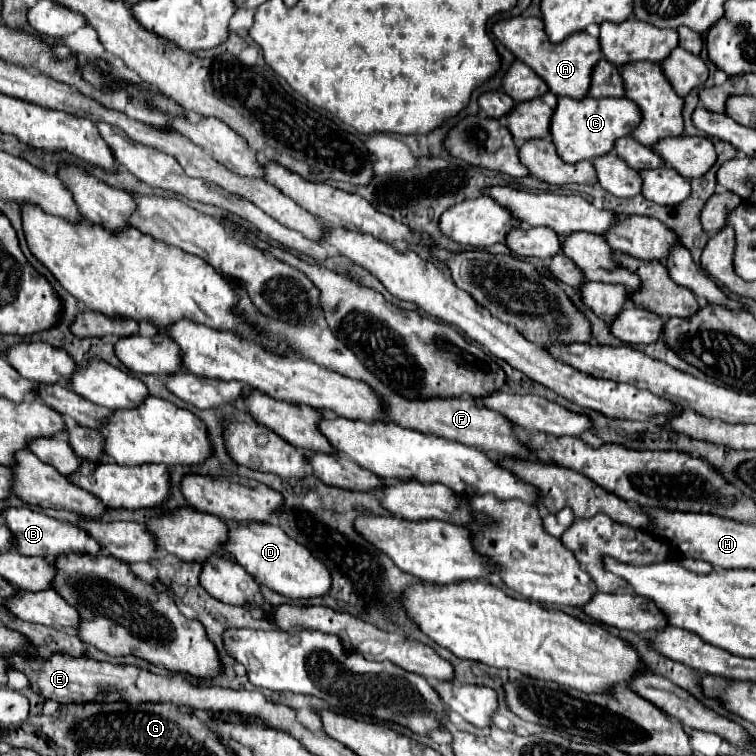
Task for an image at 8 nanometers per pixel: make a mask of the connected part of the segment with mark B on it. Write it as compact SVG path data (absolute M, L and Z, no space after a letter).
M7 508L1 512L5 518L7 528L13 532L13 548L19 550L23 556L43 556L47 560L55 560L61 554L67 552L87 552L87 554L99 554L99 544L89 538L83 530L75 528L73 524L59 522L55 518L49 518L41 512L29 510L29 508Z

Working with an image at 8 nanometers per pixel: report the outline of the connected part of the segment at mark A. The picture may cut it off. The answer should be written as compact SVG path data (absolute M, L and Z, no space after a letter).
M517 16L499 20L493 26L493 34L505 48L509 48L521 62L525 62L529 68L533 68L547 84L549 90L555 96L567 96L573 100L581 100L589 96L589 80L593 74L593 68L601 60L601 46L599 38L589 36L587 32L577 32L569 36L569 40L563 40L561 44L551 44L545 36L545 26L541 18L533 16Z

